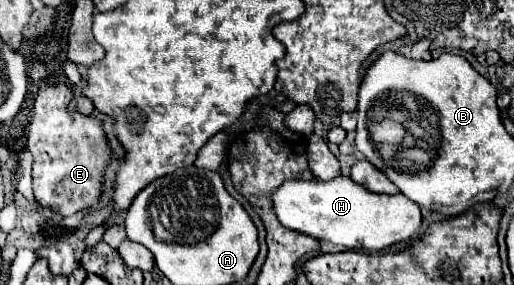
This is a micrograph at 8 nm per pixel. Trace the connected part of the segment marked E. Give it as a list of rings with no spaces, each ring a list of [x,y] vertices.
[[[66,84],[40,86],[28,134],[28,150],[34,156],[32,182],[36,202],[60,216],[72,216],[98,204],[104,190],[104,170],[112,160],[112,148],[104,136],[102,120],[68,110],[72,94],[72,88]]]

